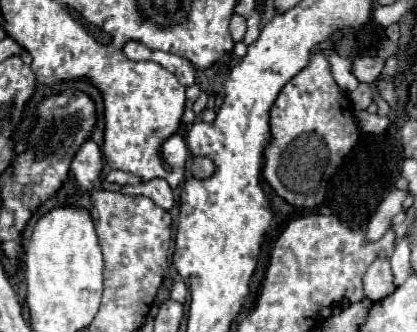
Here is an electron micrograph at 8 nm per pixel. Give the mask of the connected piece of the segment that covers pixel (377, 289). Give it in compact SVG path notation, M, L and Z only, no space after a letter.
M379 258L379 260L375 260L375 262L367 268L367 272L365 272L365 276L363 276L363 286L365 286L367 298L373 300L373 302L389 296L389 294L395 290L389 260Z

